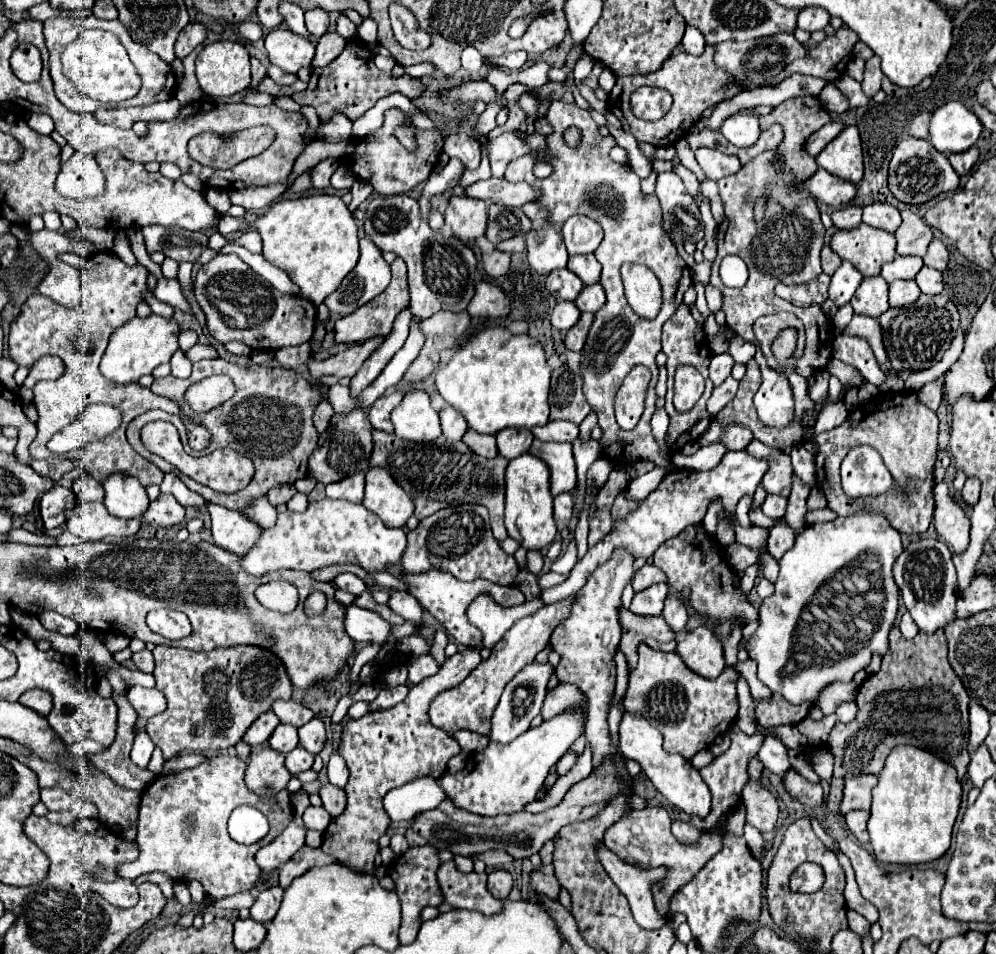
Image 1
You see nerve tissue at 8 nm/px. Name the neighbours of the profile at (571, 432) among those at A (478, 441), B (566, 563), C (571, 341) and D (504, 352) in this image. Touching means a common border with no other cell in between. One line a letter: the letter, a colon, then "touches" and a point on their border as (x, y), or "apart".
A: apart
B: apart
C: apart
D: touches (539, 425)

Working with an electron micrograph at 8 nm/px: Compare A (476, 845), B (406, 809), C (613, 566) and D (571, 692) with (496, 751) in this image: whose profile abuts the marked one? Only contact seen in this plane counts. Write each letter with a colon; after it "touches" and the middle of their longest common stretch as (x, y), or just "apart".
A: touches (478, 813)
B: touches (442, 788)
C: touches (588, 711)
D: touches (564, 709)

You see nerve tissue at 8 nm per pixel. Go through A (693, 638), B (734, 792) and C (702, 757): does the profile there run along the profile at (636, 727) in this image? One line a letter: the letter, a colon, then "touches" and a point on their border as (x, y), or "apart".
A: apart
B: touches (710, 798)
C: touches (693, 766)

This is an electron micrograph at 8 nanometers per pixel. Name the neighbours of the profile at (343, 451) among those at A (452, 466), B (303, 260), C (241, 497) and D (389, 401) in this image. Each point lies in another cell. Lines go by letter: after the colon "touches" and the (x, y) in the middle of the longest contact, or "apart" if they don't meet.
A: touches (373, 447)
B: apart
C: touches (311, 454)
D: touches (368, 419)

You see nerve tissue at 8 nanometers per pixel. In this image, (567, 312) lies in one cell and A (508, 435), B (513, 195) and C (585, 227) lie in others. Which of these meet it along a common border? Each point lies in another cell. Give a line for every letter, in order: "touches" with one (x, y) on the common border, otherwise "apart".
A: apart
B: apart
C: apart

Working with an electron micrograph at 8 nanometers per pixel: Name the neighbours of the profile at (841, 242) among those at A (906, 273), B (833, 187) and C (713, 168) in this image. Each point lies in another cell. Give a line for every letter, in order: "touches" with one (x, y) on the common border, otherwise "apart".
A: touches (886, 263)
B: apart
C: apart

